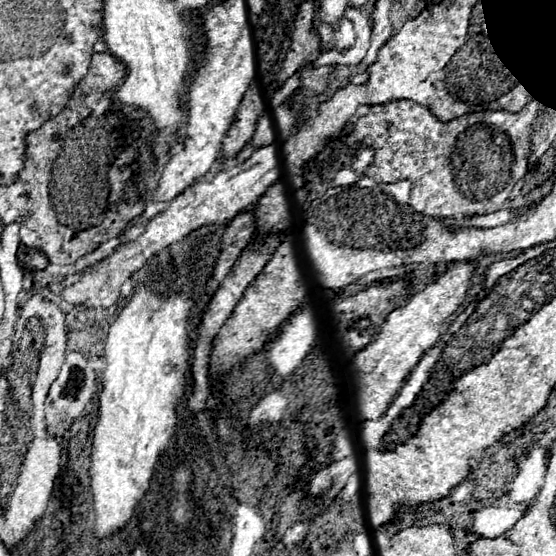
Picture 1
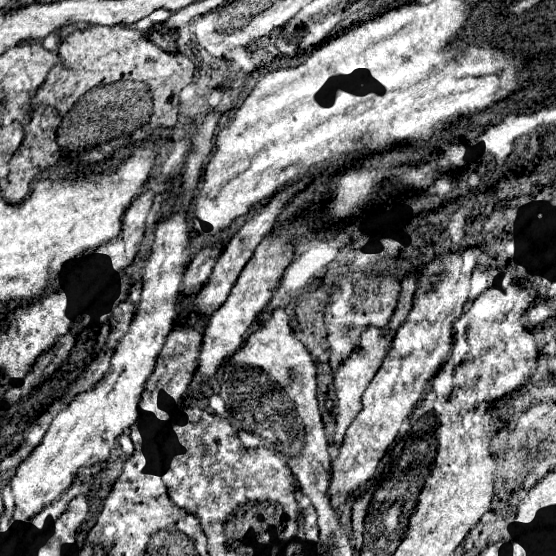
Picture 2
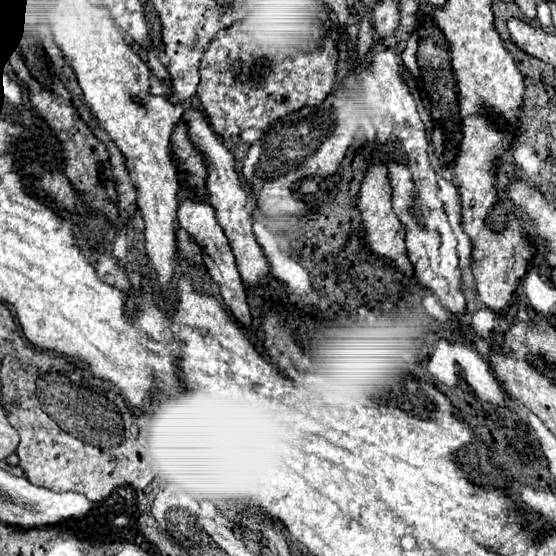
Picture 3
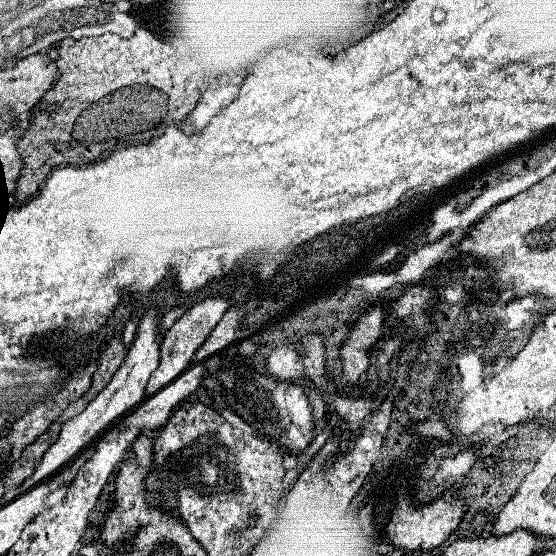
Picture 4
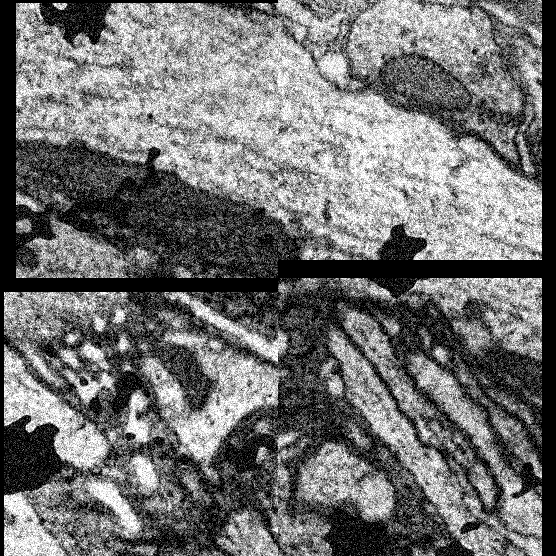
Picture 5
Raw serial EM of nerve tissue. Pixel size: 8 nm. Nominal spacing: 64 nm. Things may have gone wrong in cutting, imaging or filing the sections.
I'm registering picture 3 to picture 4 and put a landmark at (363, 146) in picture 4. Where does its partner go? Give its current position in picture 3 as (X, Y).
(317, 445)

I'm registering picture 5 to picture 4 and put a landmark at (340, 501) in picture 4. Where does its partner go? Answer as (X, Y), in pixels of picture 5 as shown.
(213, 525)

